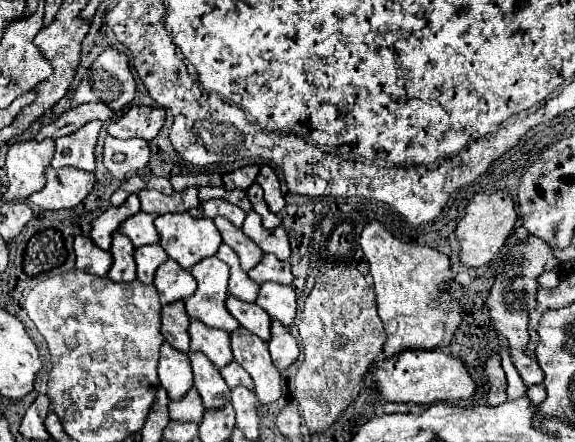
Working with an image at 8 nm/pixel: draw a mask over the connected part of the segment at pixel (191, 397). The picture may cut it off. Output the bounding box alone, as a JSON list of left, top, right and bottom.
[169,388,205,424]

